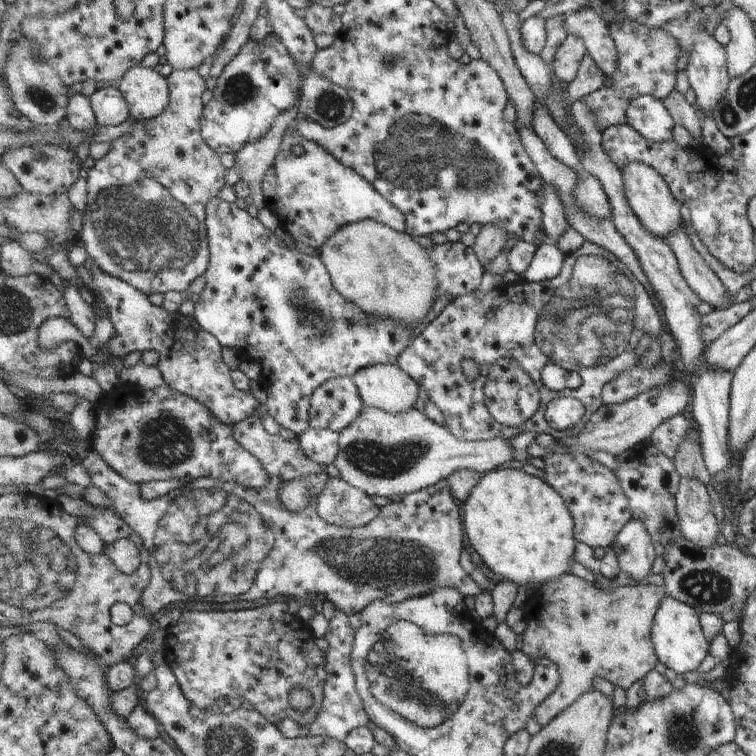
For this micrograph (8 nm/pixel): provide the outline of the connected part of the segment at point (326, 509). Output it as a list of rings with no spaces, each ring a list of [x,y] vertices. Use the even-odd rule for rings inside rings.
[[[331,478],[315,502],[323,520],[346,529],[367,526],[379,513],[366,492],[341,478]]]

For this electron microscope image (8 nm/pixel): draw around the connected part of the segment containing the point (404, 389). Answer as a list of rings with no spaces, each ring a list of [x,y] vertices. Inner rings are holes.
[[[379,363],[359,369],[352,377],[366,405],[390,413],[405,412],[413,408],[419,400],[419,390],[423,389],[414,377],[409,376],[399,365],[391,363]]]

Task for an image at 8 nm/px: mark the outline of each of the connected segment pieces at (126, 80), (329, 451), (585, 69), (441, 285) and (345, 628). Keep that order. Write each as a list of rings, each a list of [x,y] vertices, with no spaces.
[[[140,65],[132,68],[118,81],[118,89],[126,98],[133,119],[157,118],[167,110],[170,103],[168,78],[156,68]]]
[[[309,427],[304,433],[297,436],[301,441],[303,452],[311,460],[329,466],[338,458],[341,446],[340,433],[329,429],[316,429]]]
[[[587,53],[582,60],[578,77],[568,86],[568,94],[573,102],[584,99],[607,84],[607,76],[593,57]]]
[[[447,241],[442,245],[430,244],[423,250],[436,266],[437,298],[443,294],[454,297],[452,303],[455,298],[476,292],[482,285],[486,271],[472,246],[465,246],[461,241]]]
[[[335,606],[334,608],[335,616],[330,620],[329,632],[324,636],[324,643],[322,643],[323,652],[326,656],[326,671],[328,672],[328,679],[324,688],[325,700],[323,701],[322,709],[315,722],[307,728],[291,718],[282,720],[277,725],[277,728],[287,738],[296,739],[307,734],[331,737],[345,743],[351,731],[369,724],[370,716],[363,704],[362,696],[359,694],[354,669],[350,665],[356,630],[353,630],[353,626],[349,622],[349,616]]]

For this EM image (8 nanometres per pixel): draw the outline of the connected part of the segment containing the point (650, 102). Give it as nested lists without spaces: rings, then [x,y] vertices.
[[[649,95],[630,98],[627,124],[651,142],[671,141],[674,121],[662,105],[662,101]]]

